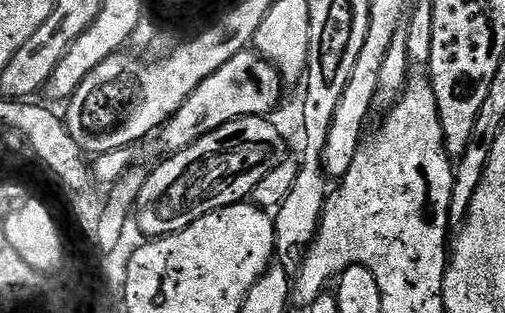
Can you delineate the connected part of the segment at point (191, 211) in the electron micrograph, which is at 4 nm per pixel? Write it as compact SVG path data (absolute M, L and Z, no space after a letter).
M265 116L241 117L224 123L179 153L169 154L163 165L149 170L138 196L136 218L146 239L166 237L217 209L245 202L250 192L284 159L278 129Z

